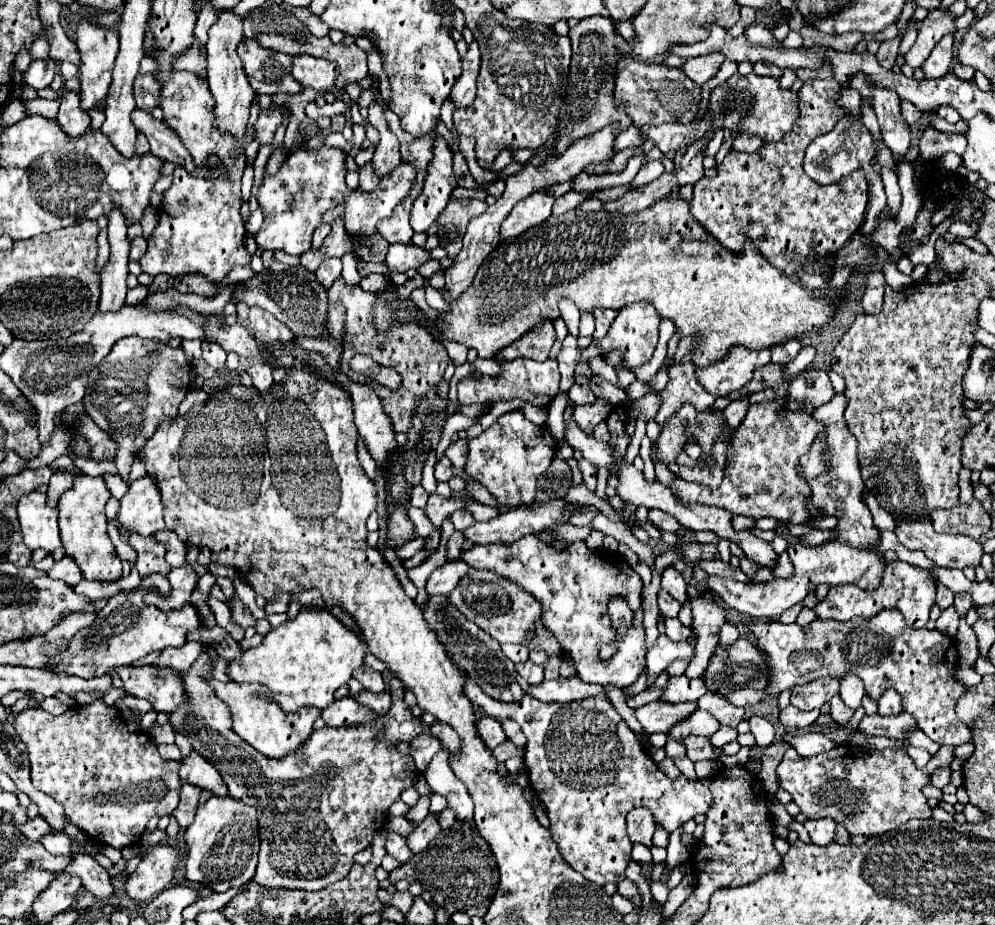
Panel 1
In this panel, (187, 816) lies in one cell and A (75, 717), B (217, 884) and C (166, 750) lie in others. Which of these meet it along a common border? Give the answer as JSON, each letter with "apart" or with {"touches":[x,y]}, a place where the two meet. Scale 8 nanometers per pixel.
{"A":{"touches":[178,798]},"B":{"touches":[194,817]},"C":"apart"}

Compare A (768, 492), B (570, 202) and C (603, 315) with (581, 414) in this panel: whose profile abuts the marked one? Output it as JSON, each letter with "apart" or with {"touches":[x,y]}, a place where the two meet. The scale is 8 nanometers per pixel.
{"A":"apart","B":"apart","C":"apart"}

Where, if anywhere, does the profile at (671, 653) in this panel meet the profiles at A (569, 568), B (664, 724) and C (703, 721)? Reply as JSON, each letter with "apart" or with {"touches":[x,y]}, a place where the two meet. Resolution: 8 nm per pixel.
{"A":{"touches":[645,658]},"B":"apart","C":"apart"}

